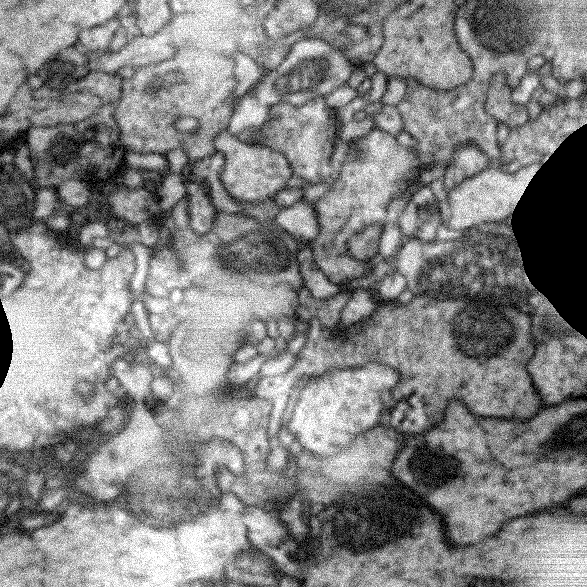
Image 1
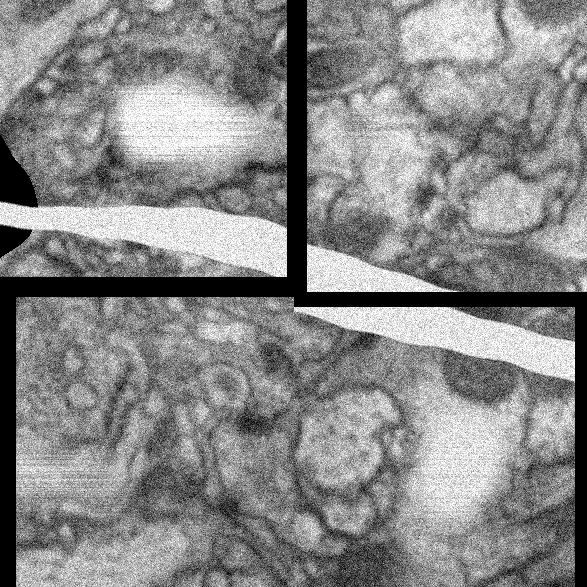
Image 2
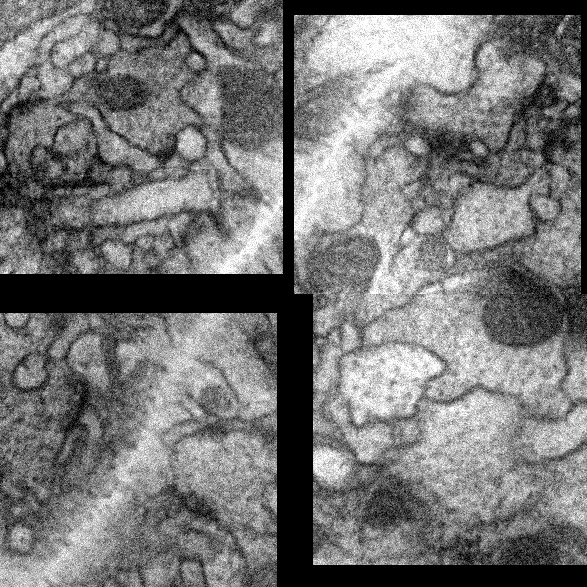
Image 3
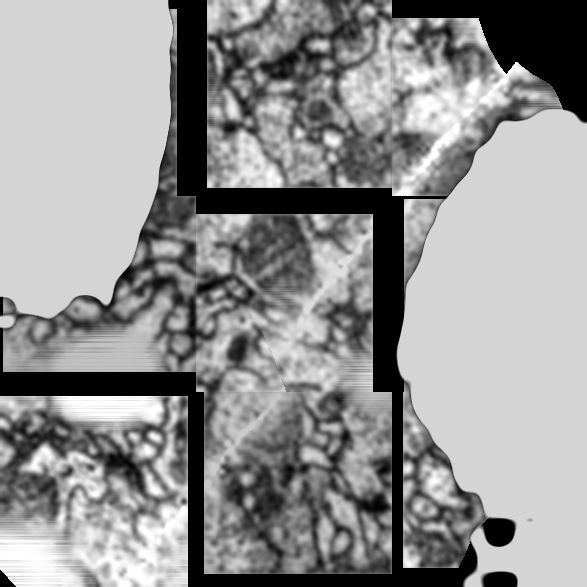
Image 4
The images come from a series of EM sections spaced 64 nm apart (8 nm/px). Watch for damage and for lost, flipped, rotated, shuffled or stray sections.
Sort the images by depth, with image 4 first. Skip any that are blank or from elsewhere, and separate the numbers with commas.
4, 3, 2, 1

